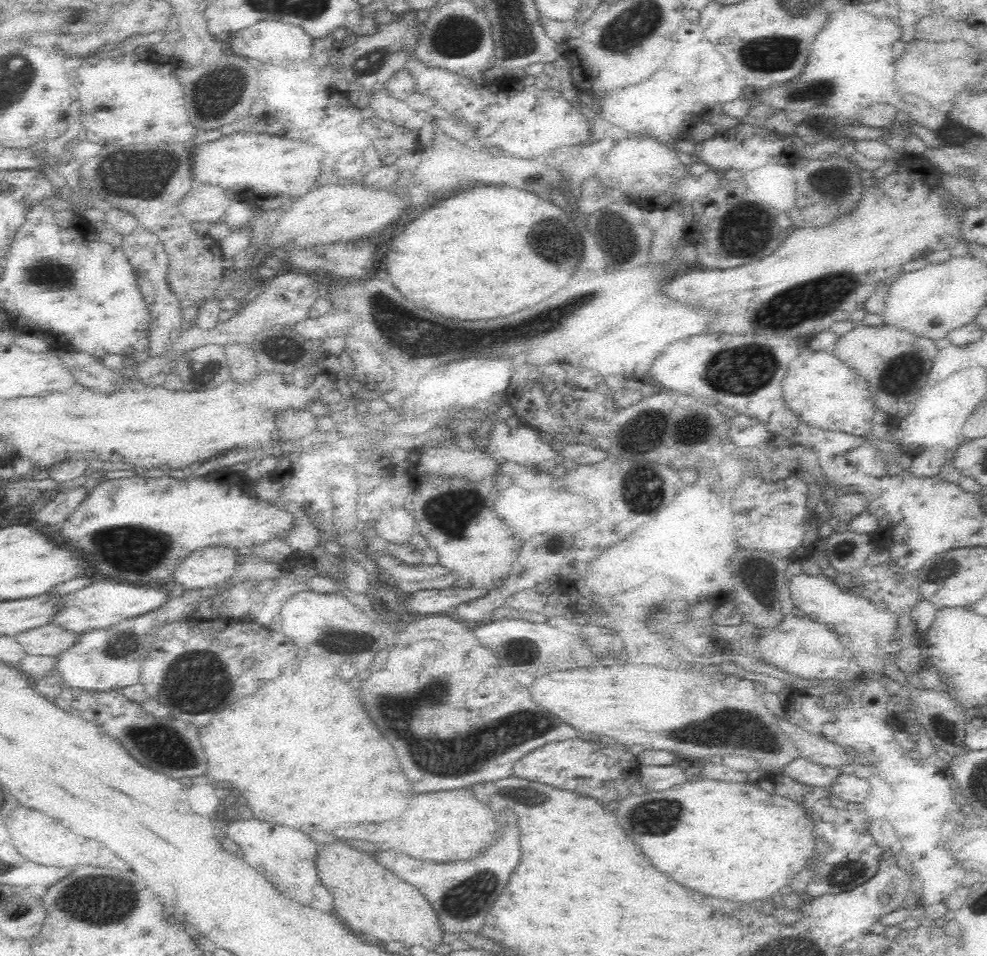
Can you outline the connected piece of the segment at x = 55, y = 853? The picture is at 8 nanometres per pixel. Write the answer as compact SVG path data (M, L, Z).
M18 808L8 820L8 830L10 836L14 840L14 844L24 850L20 852L22 856L26 856L32 862L38 864L46 864L46 866L78 866L78 864L90 864L90 858L94 854L94 844L88 840L82 840L78 834L74 834L72 830L64 828L58 822L52 822L46 814L38 812L38 810L28 810L28 808Z

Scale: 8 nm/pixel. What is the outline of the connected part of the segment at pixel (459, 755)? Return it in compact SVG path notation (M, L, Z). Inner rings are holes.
M469 611L425 614L404 612L402 620L390 634L390 646L386 653L362 674L368 674L366 686L362 688L364 702L370 708L374 720L380 724L384 736L388 736L396 748L404 772L412 780L416 792L454 790L505 779L513 776L515 764L535 748L579 734L571 725L538 706L532 700L530 688L512 686L523 684L523 680L519 680L519 676L507 668L496 650L476 640L476 630ZM454 694L456 712L446 712L440 708L450 704ZM464 758L470 758L470 764L462 764Z

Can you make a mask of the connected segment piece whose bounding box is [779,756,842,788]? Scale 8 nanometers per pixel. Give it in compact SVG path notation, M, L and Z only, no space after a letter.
M801 756L787 764L779 772L805 785L829 788L836 781L841 771L840 767L816 764L814 761Z

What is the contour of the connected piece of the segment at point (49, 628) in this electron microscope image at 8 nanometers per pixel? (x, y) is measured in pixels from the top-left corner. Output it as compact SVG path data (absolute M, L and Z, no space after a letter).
M50 624L20 632L13 638L20 643L27 655L59 657L81 642L85 633L66 629L63 624Z

